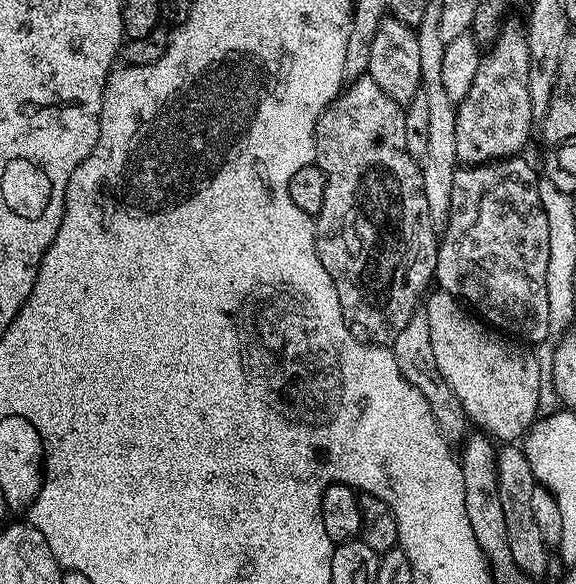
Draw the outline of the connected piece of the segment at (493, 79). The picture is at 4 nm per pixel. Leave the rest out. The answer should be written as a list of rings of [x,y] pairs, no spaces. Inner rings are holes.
[[[513,18],[507,19],[485,49],[476,78],[468,86],[468,94],[456,106],[456,158],[459,165],[489,164],[492,160],[505,160],[507,156],[517,156],[530,140],[530,126],[536,117],[532,110],[532,98],[528,95],[528,42],[526,30]]]

